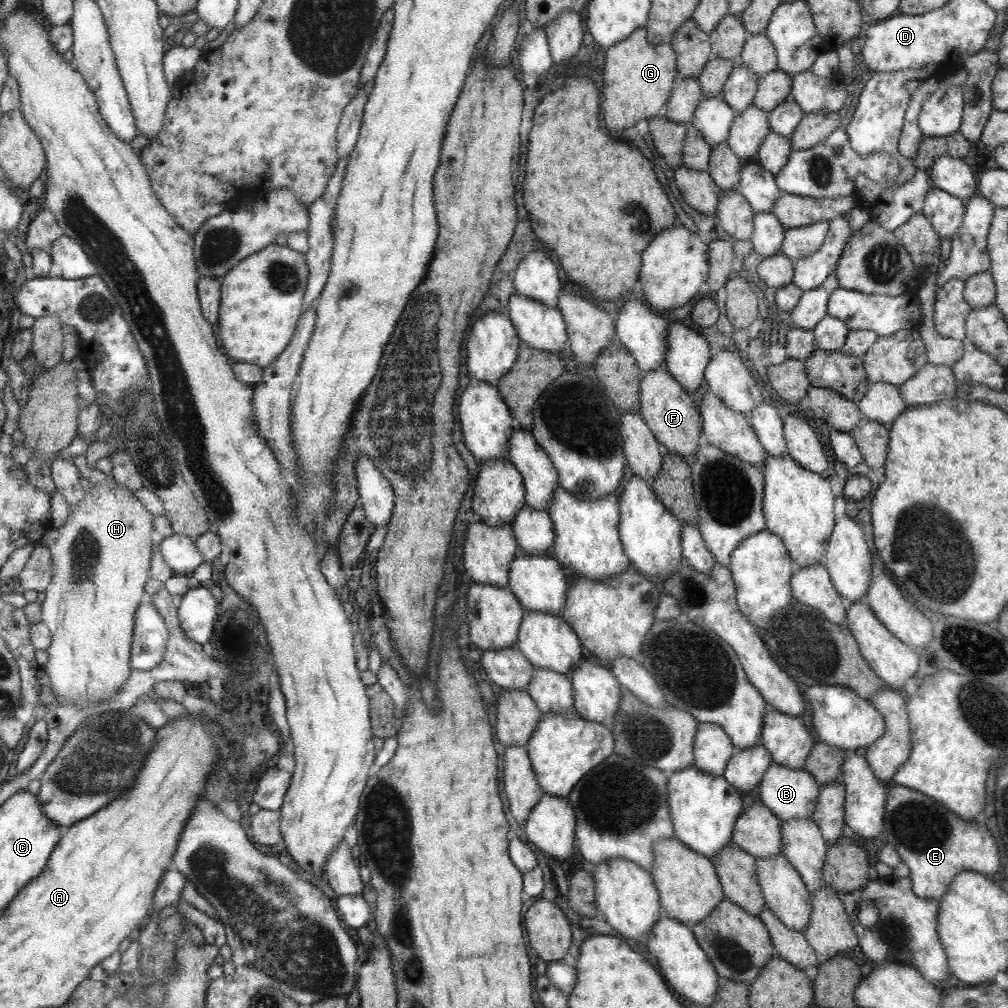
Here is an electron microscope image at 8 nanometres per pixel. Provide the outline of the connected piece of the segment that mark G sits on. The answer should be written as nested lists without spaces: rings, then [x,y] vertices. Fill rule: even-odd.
[[[645,29],[630,34],[626,40],[607,47],[603,65],[603,126],[609,130],[631,128],[641,119],[655,117],[670,98],[675,78],[675,56],[667,42],[649,46]]]

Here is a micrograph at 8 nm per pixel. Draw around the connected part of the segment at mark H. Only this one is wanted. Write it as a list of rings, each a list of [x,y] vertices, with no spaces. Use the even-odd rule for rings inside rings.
[[[113,478],[113,483],[91,483],[87,481],[84,487],[86,498],[68,515],[68,521],[62,527],[52,528],[38,544],[47,546],[52,552],[54,564],[53,582],[42,594],[42,611],[43,622],[49,627],[52,633],[53,643],[47,648],[48,660],[44,664],[45,672],[51,678],[51,688],[55,696],[62,699],[68,699],[69,702],[79,703],[81,707],[87,703],[95,703],[97,701],[105,701],[105,699],[113,699],[130,676],[130,645],[134,637],[134,612],[138,608],[138,604],[145,599],[143,585],[148,580],[149,562],[151,562],[151,546],[155,543],[152,540],[153,518],[141,502],[131,494],[131,492],[119,484],[117,479]]]

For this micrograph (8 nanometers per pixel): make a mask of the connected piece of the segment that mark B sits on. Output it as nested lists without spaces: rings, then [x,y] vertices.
[[[771,764],[759,784],[760,802],[772,811],[781,821],[812,817],[818,806],[821,786],[818,781],[804,769],[789,769],[786,766]]]

